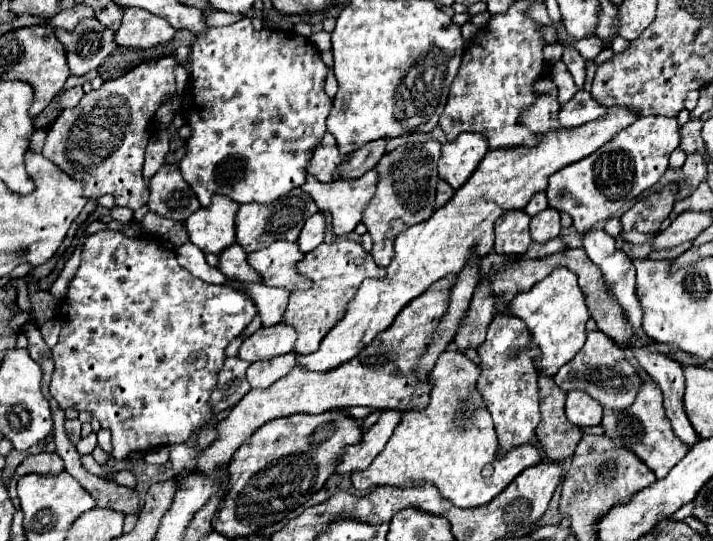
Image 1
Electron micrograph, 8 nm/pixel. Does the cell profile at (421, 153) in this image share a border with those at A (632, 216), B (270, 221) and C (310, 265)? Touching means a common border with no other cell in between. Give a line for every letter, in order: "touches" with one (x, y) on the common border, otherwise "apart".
A: apart
B: apart
C: touches (375, 261)

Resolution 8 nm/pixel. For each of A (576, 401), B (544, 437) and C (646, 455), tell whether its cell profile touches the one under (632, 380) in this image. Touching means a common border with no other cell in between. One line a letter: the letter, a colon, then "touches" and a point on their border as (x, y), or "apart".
A: touches (589, 396)
B: touches (557, 385)
C: touches (633, 399)

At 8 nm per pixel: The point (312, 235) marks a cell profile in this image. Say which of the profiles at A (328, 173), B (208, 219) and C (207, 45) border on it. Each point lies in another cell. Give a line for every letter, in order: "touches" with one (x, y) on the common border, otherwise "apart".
A: apart
B: apart
C: apart

